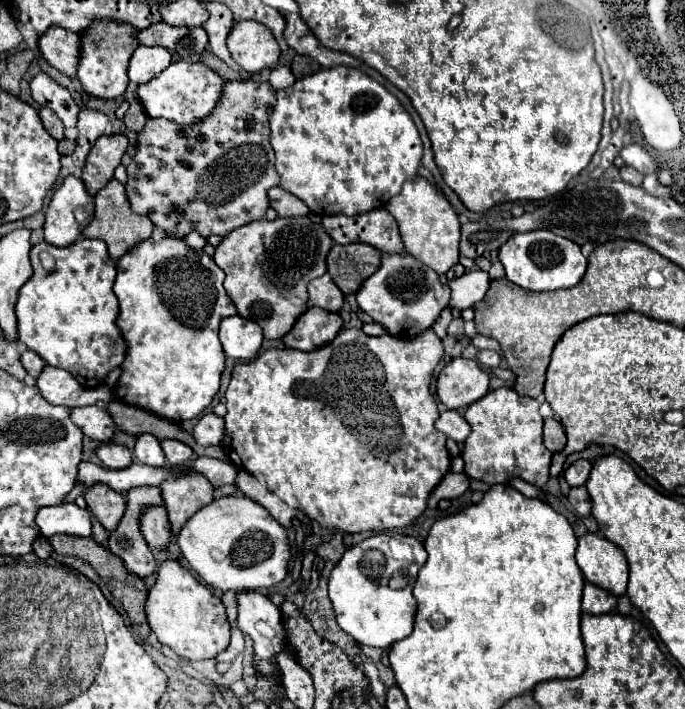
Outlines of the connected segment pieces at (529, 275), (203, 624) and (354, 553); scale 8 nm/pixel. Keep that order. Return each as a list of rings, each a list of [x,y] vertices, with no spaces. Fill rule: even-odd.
[[[550,230],[512,234],[512,238],[508,238],[504,246],[500,246],[498,260],[502,262],[508,280],[518,284],[520,288],[534,290],[534,292],[548,292],[548,290],[576,286],[582,280],[588,264],[576,242],[556,236]]]
[[[166,558],[160,564],[156,584],[146,598],[146,618],[160,644],[170,646],[184,660],[214,658],[230,644],[230,624],[224,602],[218,600],[208,586],[200,584],[178,560]]]
[[[380,534],[346,550],[342,560],[334,566],[330,574],[330,600],[334,604],[336,620],[340,628],[360,644],[386,650],[392,642],[404,640],[412,634],[416,614],[416,600],[412,596],[412,588],[418,570],[426,562],[426,550],[420,540],[410,536],[402,538],[402,542],[412,546],[410,564],[392,558],[392,552],[388,548],[390,536]]]

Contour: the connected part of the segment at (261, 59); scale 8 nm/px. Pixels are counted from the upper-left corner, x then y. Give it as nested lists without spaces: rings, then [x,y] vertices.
[[[238,22],[228,34],[228,50],[246,72],[262,72],[278,64],[280,46],[272,32],[258,22]]]

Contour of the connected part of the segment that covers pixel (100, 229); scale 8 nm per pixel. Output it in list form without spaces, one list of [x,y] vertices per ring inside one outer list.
[[[112,178],[112,180],[94,196],[94,218],[92,218],[92,222],[84,228],[84,236],[86,236],[86,238],[104,240],[106,246],[108,246],[110,258],[112,258],[112,260],[118,260],[118,258],[120,258],[124,252],[128,252],[134,244],[148,240],[150,234],[152,234],[152,230],[154,230],[154,224],[152,224],[146,216],[134,214],[134,212],[130,210],[124,184],[120,184],[118,180]]]

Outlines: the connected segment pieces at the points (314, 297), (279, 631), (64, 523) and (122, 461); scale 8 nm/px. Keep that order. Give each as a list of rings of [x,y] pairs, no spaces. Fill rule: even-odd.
[[[328,274],[312,280],[308,284],[308,294],[310,294],[310,304],[324,308],[328,312],[340,312],[342,304],[344,304],[344,294],[340,292],[340,288],[332,282],[332,278]]]
[[[236,592],[236,604],[238,604],[238,626],[244,634],[248,634],[254,640],[254,660],[252,666],[264,680],[280,682],[282,674],[278,674],[278,666],[270,660],[274,654],[284,650],[284,628],[282,628],[282,614],[280,608],[272,604],[270,598],[266,598],[260,592]]]
[[[56,504],[40,508],[36,516],[36,526],[44,538],[50,538],[54,534],[88,538],[92,530],[90,512],[78,508],[76,504]]]
[[[102,444],[96,454],[106,468],[120,470],[120,468],[128,468],[132,464],[130,450],[126,446],[120,446],[120,444]]]

